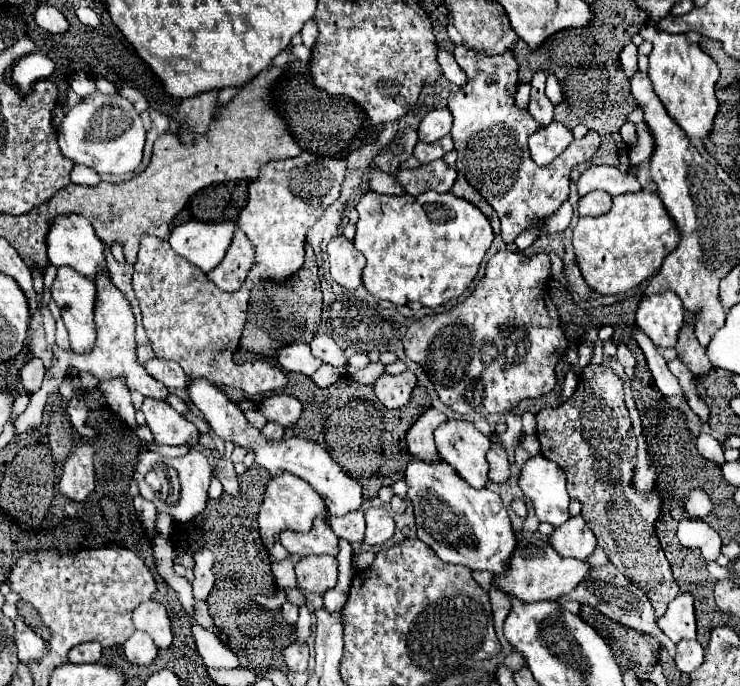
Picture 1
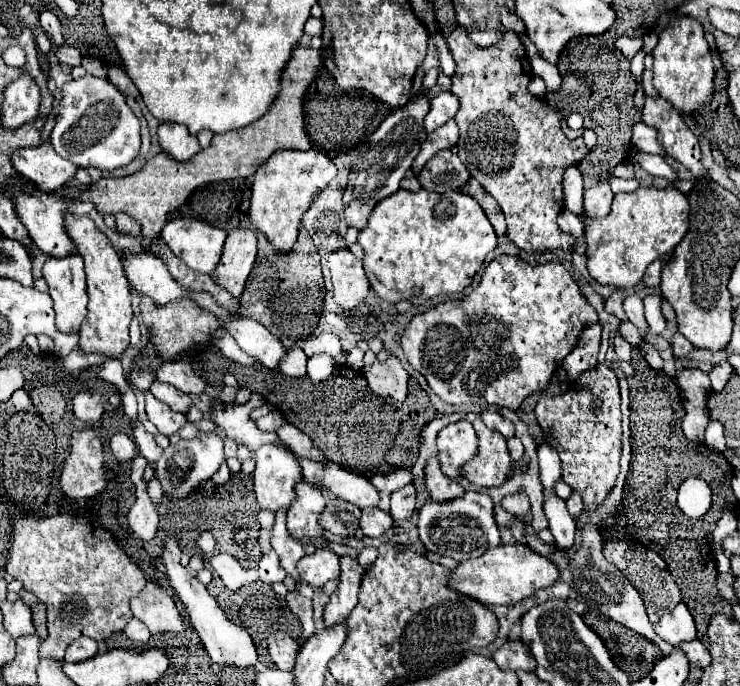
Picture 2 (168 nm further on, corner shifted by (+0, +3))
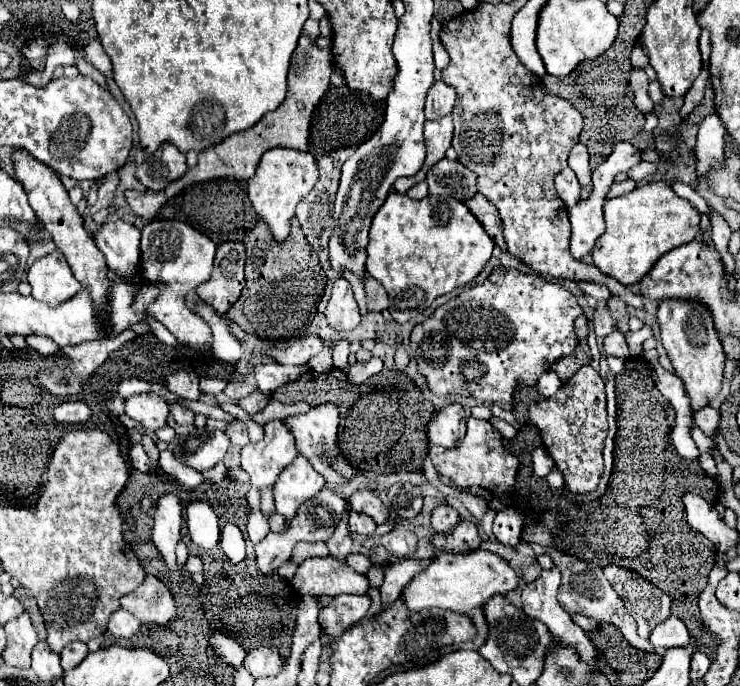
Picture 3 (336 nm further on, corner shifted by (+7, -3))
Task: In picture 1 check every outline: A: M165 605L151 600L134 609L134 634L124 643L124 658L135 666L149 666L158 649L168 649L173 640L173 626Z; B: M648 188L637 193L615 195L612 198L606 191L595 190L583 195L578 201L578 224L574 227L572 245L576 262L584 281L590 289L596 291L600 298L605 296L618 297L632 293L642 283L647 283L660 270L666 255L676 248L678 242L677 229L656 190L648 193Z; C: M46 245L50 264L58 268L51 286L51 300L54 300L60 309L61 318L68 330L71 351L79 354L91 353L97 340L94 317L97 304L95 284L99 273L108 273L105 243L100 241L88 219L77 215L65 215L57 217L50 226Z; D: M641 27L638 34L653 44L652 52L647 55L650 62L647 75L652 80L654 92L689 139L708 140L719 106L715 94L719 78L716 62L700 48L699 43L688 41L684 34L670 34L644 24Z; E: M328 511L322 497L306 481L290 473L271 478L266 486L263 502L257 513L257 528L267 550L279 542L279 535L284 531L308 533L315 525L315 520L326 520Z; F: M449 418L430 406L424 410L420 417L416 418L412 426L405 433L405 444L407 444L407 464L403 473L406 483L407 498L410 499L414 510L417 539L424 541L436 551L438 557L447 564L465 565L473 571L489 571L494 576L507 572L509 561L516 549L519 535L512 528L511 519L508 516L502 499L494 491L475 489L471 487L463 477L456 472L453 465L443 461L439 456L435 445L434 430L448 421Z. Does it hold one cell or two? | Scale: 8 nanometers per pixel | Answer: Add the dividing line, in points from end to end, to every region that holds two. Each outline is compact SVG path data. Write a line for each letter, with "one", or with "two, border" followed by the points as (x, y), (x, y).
A: two, border (135, 630), (145, 632), (153, 640), (157, 649)
B: two, border (613, 198), (610, 209), (606, 212), (580, 218)
C: two, border (58, 268), (60, 266), (73, 268), (95, 283)
D: one
E: one
F: two, border (409, 454), (427, 459), (437, 460), (440, 458)

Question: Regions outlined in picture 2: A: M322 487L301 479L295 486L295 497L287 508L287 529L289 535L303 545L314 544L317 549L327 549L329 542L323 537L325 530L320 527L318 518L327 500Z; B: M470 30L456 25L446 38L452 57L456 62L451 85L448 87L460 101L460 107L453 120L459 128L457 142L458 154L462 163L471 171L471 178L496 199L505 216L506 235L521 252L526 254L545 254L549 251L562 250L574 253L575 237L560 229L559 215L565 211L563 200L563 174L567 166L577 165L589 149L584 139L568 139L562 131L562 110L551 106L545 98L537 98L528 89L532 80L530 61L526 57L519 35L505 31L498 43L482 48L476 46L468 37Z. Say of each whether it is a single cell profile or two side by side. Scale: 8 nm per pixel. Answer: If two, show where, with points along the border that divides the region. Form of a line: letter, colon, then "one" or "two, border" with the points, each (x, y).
A: one
B: one

